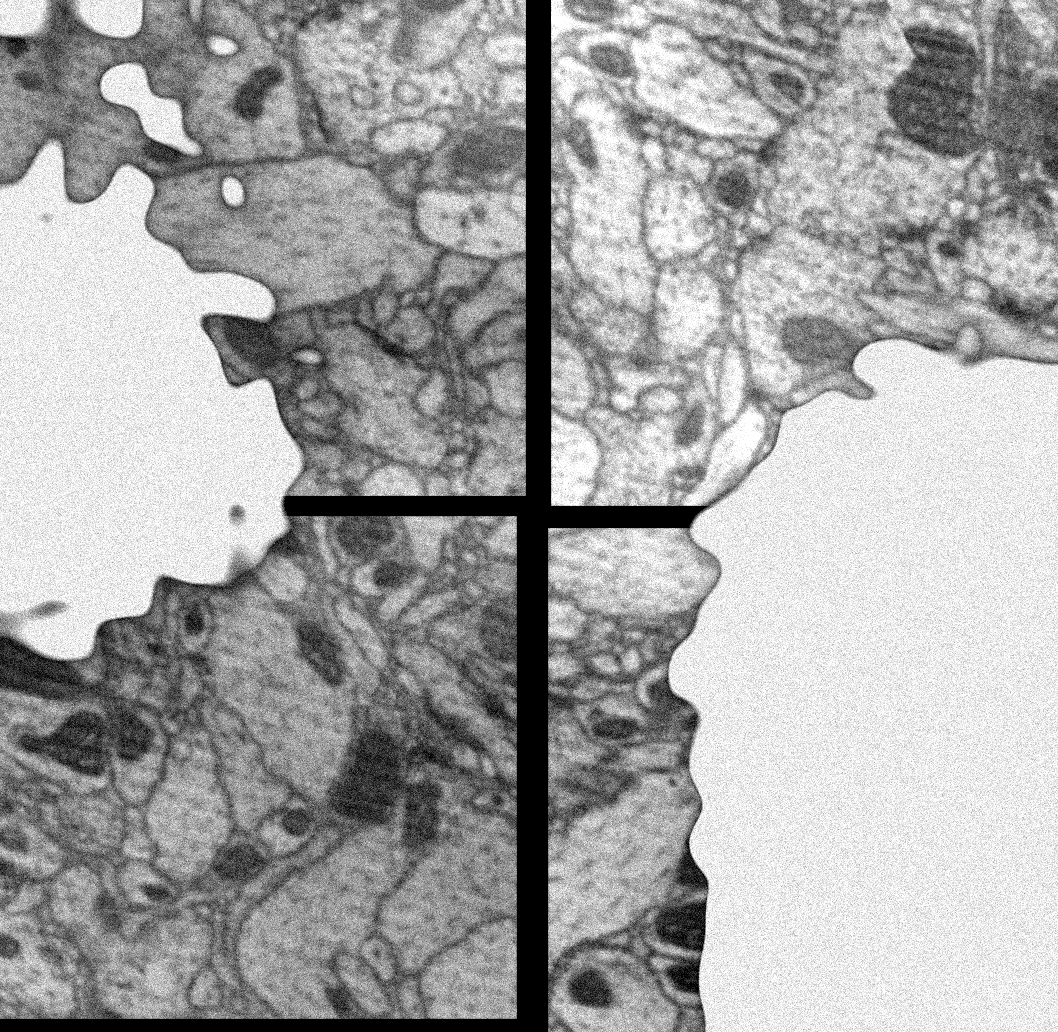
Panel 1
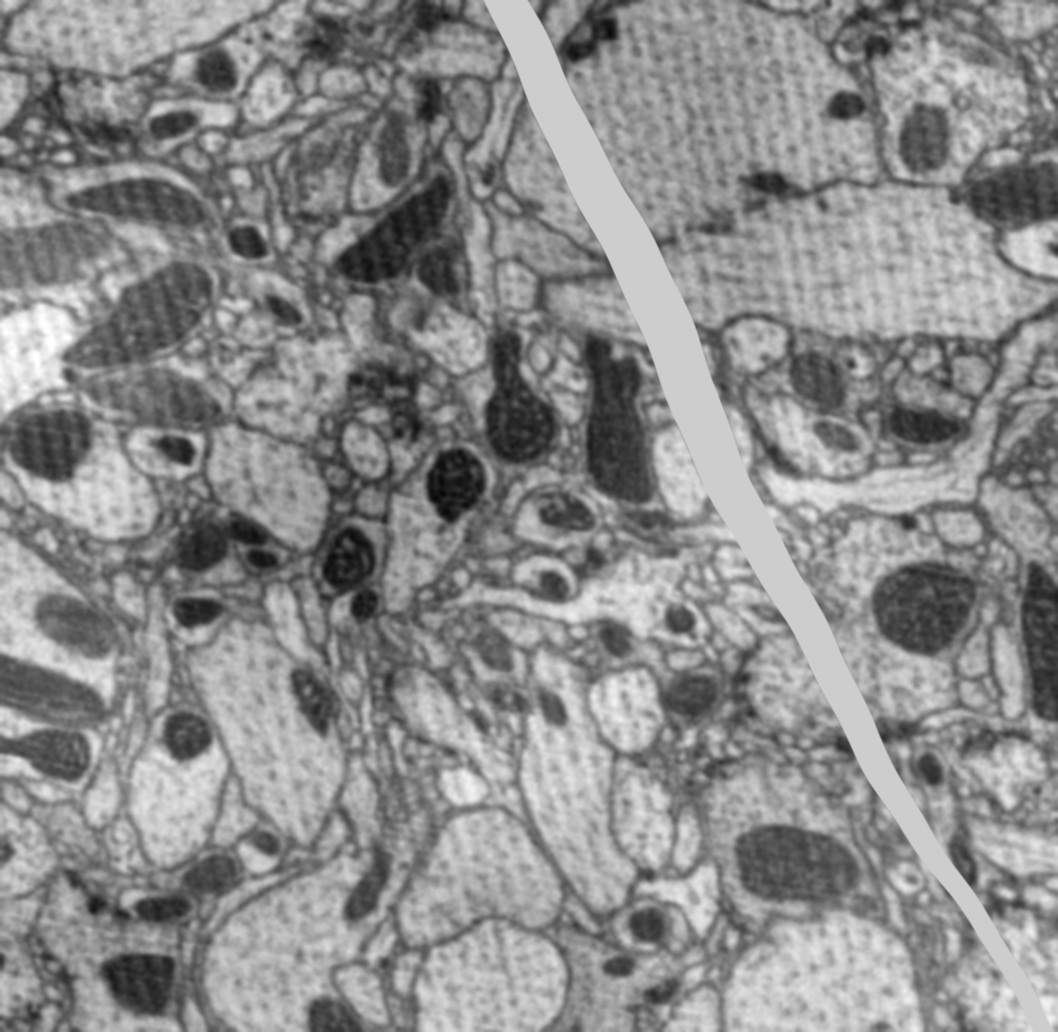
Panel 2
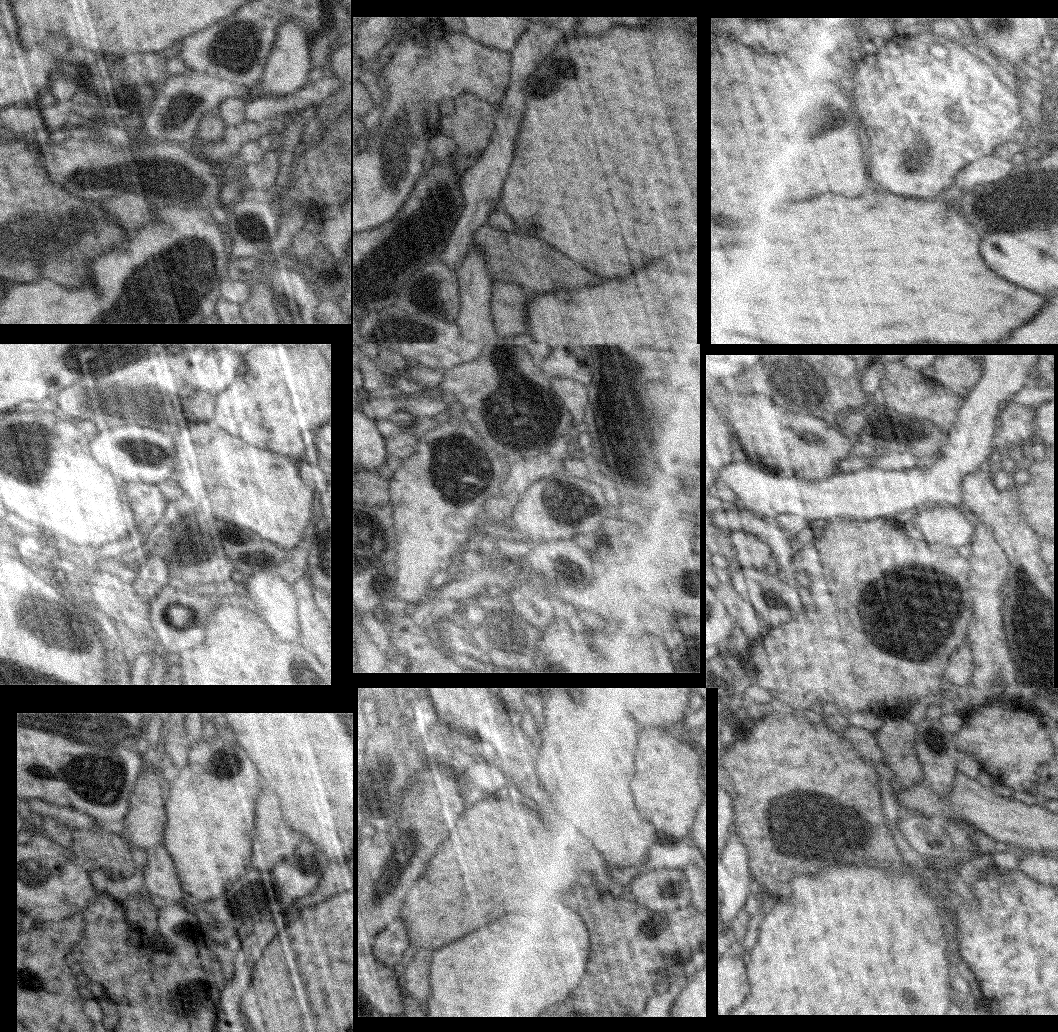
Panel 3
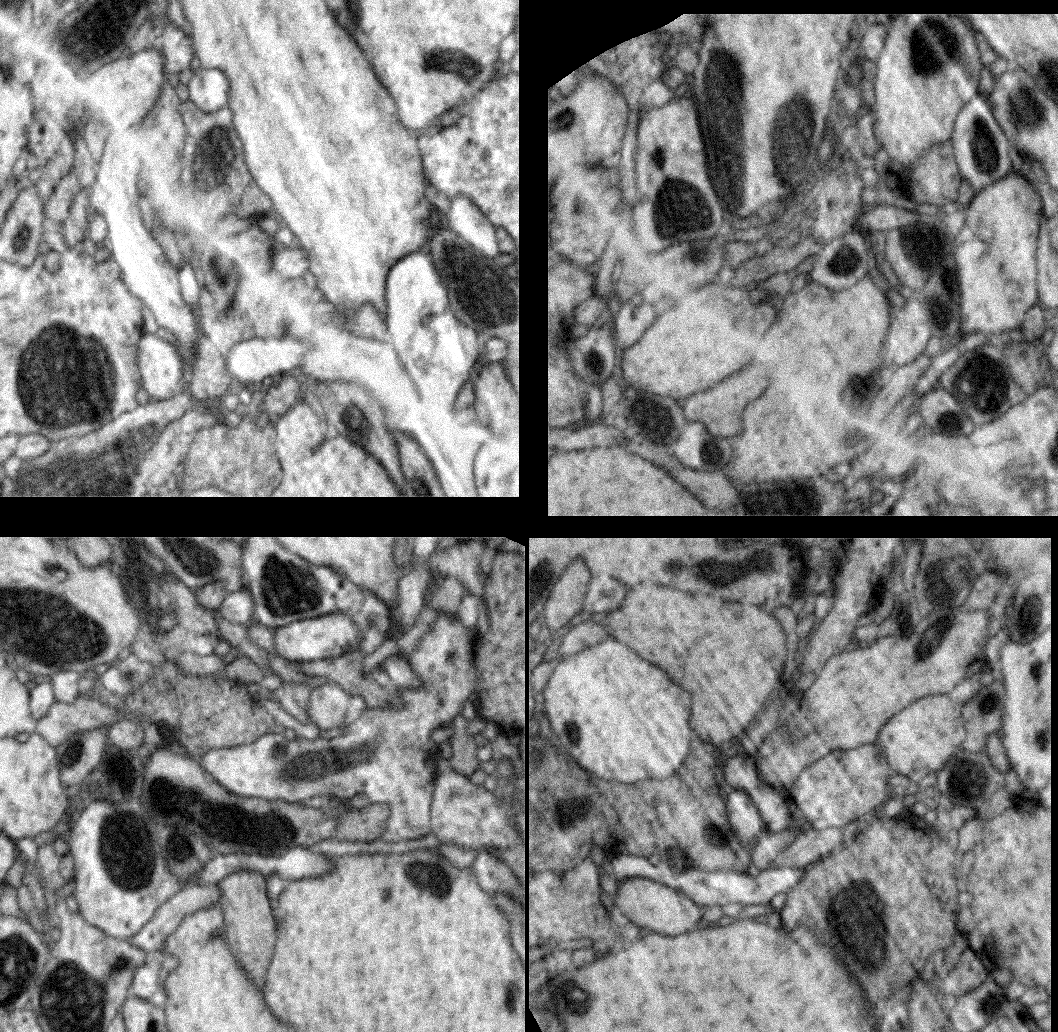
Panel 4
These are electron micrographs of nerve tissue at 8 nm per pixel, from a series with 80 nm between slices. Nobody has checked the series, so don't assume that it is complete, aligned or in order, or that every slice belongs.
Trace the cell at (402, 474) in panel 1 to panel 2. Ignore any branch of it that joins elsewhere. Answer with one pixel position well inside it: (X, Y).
(957, 528)

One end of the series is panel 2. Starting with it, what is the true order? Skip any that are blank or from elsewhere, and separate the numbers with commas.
2, 3, 4, 1

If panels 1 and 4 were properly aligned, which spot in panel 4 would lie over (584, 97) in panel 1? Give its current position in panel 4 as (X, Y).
(985, 607)

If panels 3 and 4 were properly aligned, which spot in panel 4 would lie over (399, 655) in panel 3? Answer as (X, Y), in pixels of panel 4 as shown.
(909, 486)

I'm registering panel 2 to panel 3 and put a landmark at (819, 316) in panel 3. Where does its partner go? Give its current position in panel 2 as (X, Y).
(826, 303)

